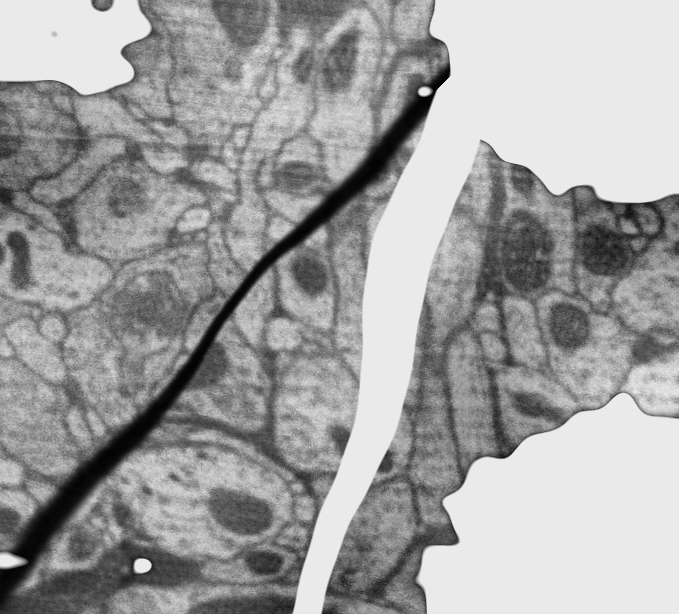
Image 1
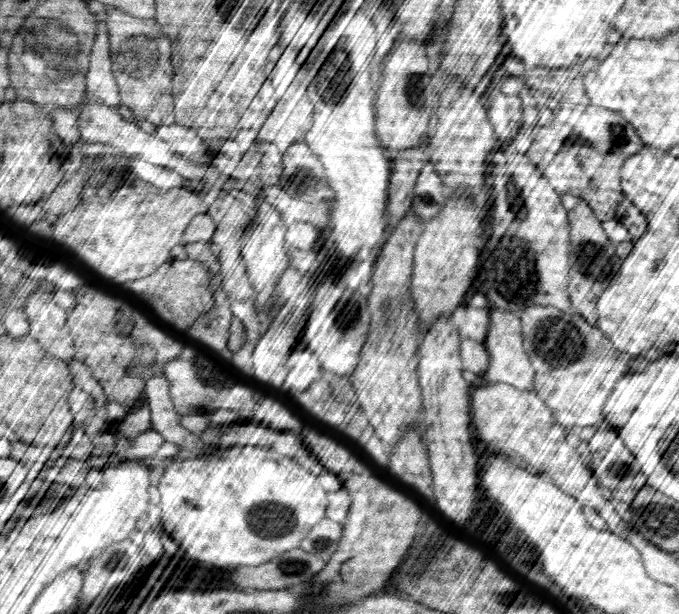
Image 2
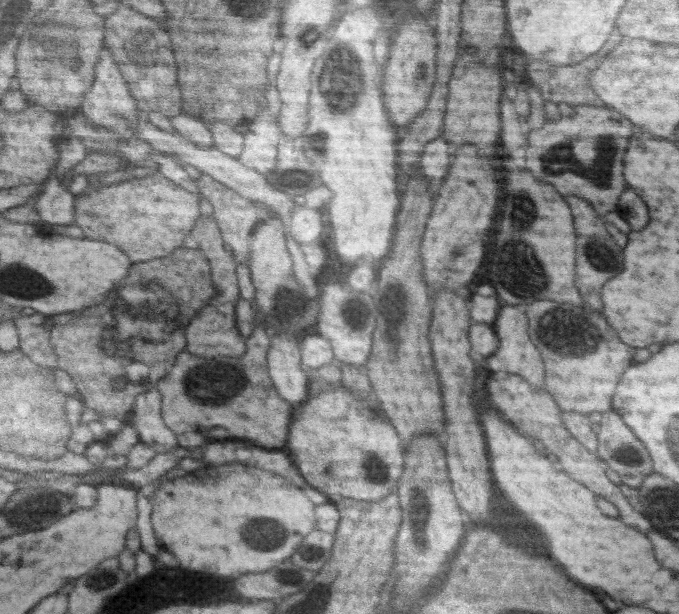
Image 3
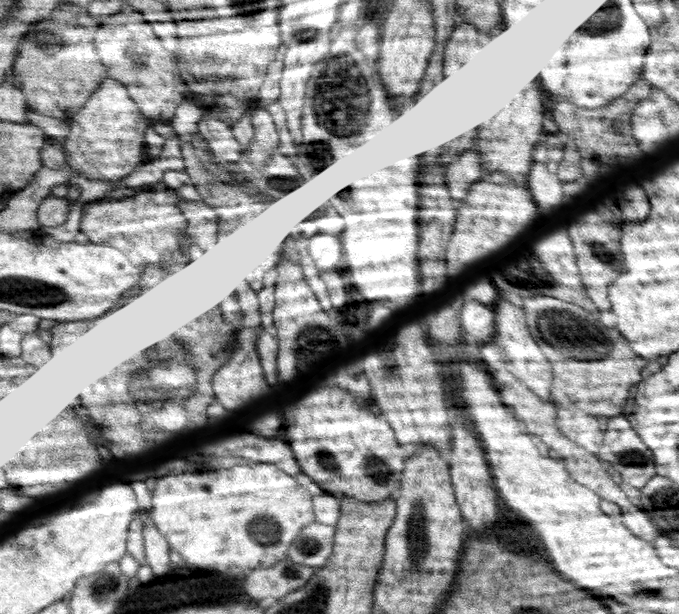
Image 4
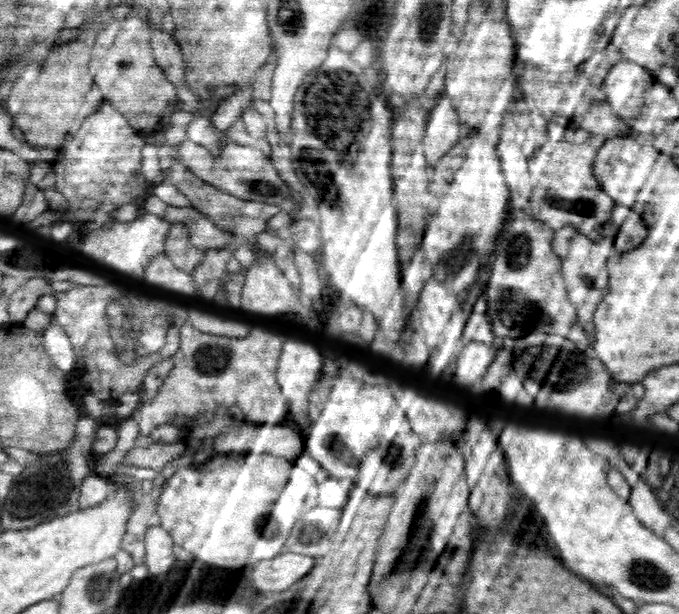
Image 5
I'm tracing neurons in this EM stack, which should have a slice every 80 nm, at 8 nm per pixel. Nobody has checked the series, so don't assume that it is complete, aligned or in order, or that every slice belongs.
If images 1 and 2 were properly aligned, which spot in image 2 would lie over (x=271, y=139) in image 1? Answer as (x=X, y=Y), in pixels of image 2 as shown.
(x=278, y=142)

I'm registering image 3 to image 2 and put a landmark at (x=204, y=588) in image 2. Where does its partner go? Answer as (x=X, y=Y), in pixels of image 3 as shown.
(x=197, y=598)

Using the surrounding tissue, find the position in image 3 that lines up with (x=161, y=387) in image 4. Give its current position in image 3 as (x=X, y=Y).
(x=131, y=340)

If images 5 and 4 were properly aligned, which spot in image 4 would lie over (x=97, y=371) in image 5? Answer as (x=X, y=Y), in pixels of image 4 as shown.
(x=121, y=441)

